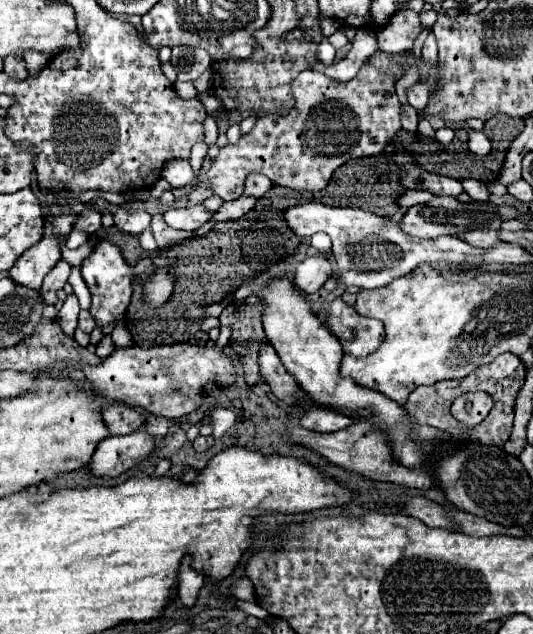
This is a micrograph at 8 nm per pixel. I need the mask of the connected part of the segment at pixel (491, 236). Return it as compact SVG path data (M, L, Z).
M474 229L474 231L460 233L458 239L472 243L472 247L492 247L498 241L498 233L492 229Z

